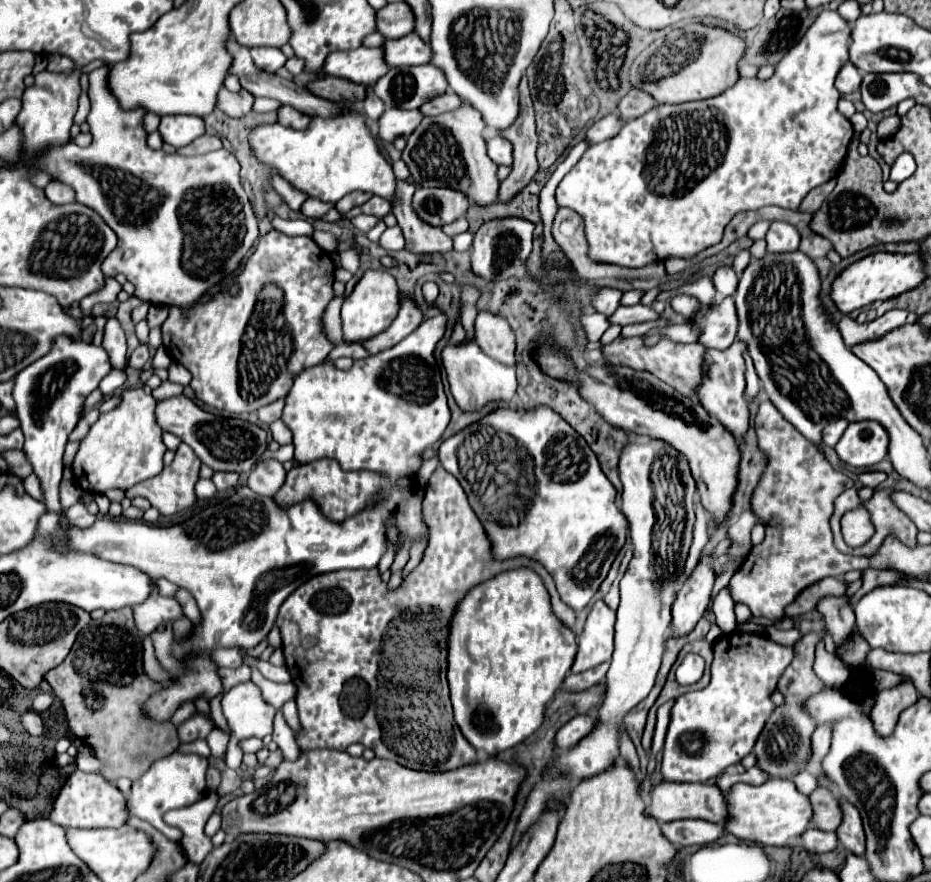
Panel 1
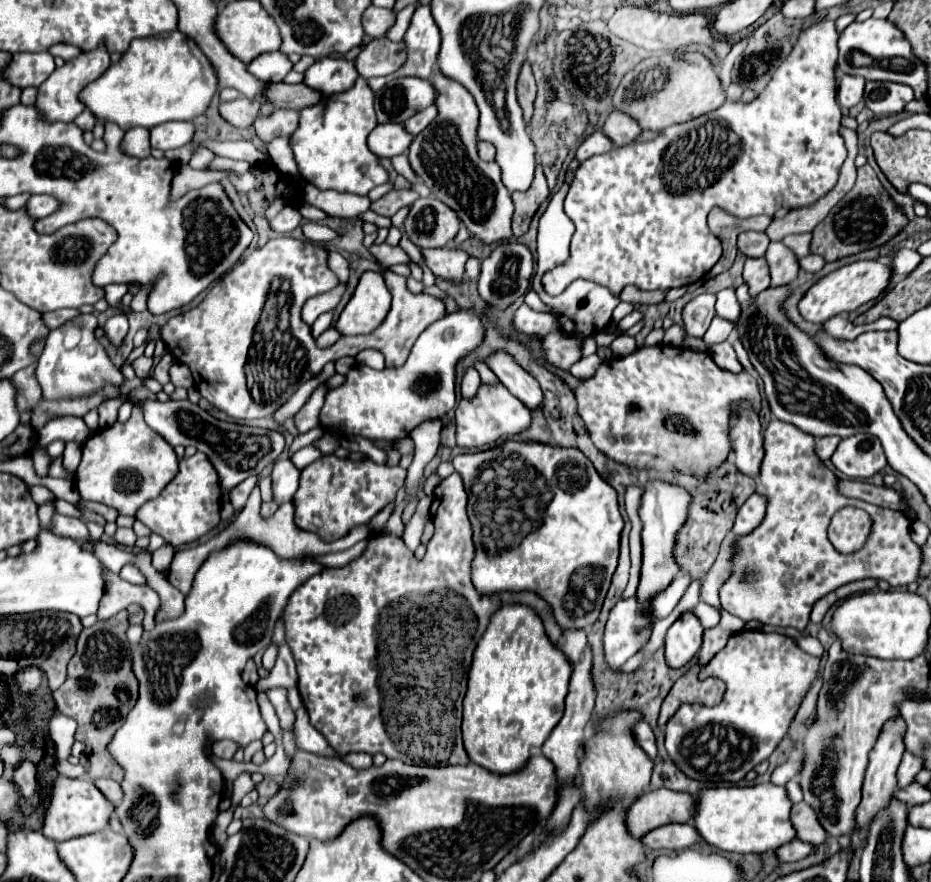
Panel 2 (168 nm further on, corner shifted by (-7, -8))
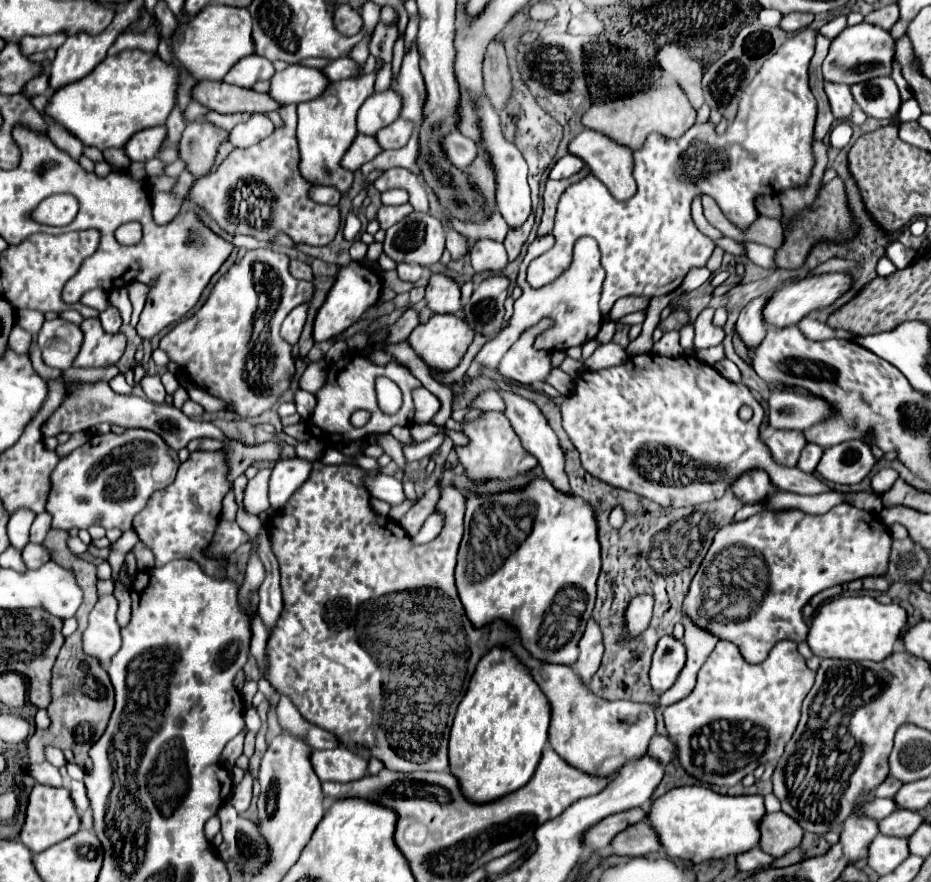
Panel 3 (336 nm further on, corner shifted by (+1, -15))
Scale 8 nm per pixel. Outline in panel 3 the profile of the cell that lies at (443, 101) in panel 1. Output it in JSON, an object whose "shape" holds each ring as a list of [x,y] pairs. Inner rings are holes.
{"shape":[[[396,120],[394,124],[390,124],[388,128],[382,128],[376,134],[376,140],[380,142],[380,146],[384,150],[394,150],[394,148],[402,148],[406,146],[406,142],[412,136],[412,124],[408,124],[408,120]]]}

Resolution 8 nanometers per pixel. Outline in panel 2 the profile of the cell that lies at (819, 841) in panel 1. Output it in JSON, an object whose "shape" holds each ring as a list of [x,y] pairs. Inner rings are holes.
{"shape":[[[792,839],[786,845],[776,849],[776,857],[782,863],[784,861],[798,861],[798,859],[804,859],[810,851],[812,851],[812,845],[808,845],[804,841],[798,841],[798,839]]]}

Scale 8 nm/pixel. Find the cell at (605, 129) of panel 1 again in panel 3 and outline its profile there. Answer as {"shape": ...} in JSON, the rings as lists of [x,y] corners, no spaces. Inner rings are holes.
{"shape":[[[566,154],[566,156],[560,158],[560,160],[556,162],[556,166],[550,170],[550,178],[568,178],[568,176],[574,176],[576,172],[580,172],[582,168],[586,168],[584,160],[580,160],[578,156]]]}

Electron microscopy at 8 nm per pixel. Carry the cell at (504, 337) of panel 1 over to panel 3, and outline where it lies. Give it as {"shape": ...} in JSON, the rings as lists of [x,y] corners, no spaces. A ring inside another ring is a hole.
{"shape":[[[498,390],[498,394],[502,396],[502,400],[506,402],[506,418],[510,420],[512,428],[516,430],[516,434],[520,436],[522,440],[522,446],[532,454],[536,456],[536,460],[540,462],[540,466],[544,468],[544,476],[556,486],[560,488],[562,492],[572,492],[570,486],[568,486],[568,478],[564,474],[564,452],[562,448],[558,446],[558,438],[554,434],[554,430],[548,426],[548,422],[544,420],[544,414],[540,412],[540,408],[536,408],[536,404],[532,404],[532,400],[526,400],[524,396],[518,396],[510,390]]]}

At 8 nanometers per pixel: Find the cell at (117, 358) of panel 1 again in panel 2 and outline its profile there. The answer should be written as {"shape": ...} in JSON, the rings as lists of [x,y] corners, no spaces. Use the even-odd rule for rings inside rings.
{"shape":[[[124,313],[114,315],[114,317],[110,317],[110,319],[106,321],[104,329],[106,329],[106,337],[108,337],[114,345],[120,345],[122,339],[124,339],[124,335],[126,335],[126,331],[128,331],[128,317],[126,317]]]}

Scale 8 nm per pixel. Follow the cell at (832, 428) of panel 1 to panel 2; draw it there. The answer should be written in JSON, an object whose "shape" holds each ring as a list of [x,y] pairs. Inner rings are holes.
{"shape":[[[832,435],[832,437],[820,437],[820,439],[816,441],[814,453],[816,453],[822,461],[826,461],[826,459],[830,459],[830,455],[836,451],[838,443],[840,443],[840,437],[836,437],[836,435]]]}

